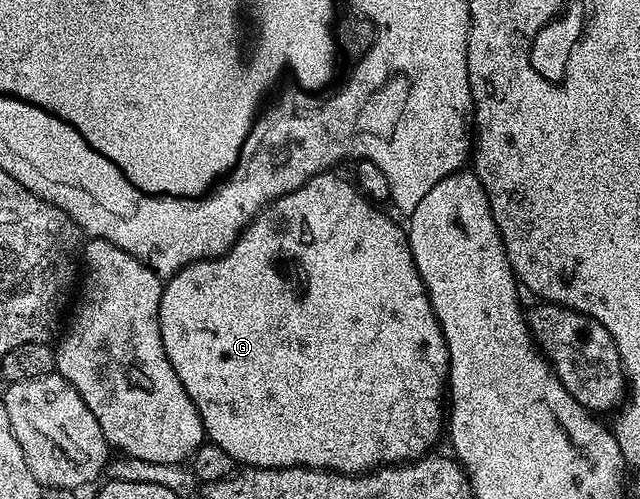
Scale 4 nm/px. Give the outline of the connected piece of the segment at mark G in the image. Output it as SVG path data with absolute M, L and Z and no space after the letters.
M326 173L311 177L299 189L279 197L274 203L264 207L252 221L245 226L244 231L235 242L233 247L225 255L220 255L218 259L200 259L197 263L188 263L181 271L168 276L164 280L161 289L161 304L159 305L159 329L163 337L163 349L167 353L167 361L171 361L171 369L179 373L179 381L183 381L183 389L187 389L187 397L195 405L199 417L203 421L208 442L219 445L223 453L227 453L233 458L234 464L245 467L319 467L323 471L341 471L345 475L360 475L366 471L372 471L386 465L396 465L416 461L430 450L429 447L437 438L443 435L443 400L447 395L447 380L449 377L449 350L445 344L445 338L441 332L439 321L431 309L429 295L425 291L423 281L419 277L419 269L413 260L413 254L409 248L409 240L406 232L389 215L384 215L381 211L376 211L374 204L366 199L352 182L349 183L337 173Z

